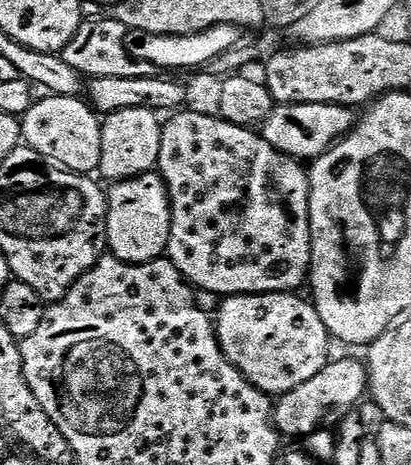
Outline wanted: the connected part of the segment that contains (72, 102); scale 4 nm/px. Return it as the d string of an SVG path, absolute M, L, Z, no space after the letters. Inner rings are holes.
M44 96L41 102L33 101L22 116L22 138L29 148L40 154L41 159L71 173L88 176L88 173L91 170L93 173L100 164L101 119L87 101L84 103L79 102L80 100L76 96Z

